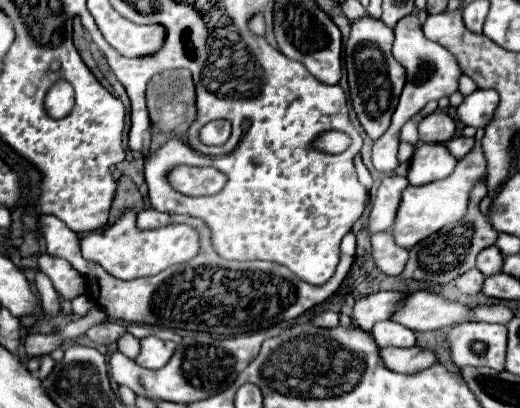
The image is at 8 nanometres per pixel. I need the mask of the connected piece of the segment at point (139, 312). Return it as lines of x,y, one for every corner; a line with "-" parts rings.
153,208
139,212
137,226
139,228
159,228
167,224
189,224
201,236
201,252
185,262
171,266
157,276
151,278
137,278
131,282
119,280
107,274
99,264
89,262
79,252
79,234
69,230
59,218
43,216
41,218
41,232
45,236
45,248
53,256
61,256
71,262
87,280
91,288
91,298
95,296
97,304
105,310
109,320
123,320
127,324
151,324
151,326
165,326
177,330
195,330
195,332
209,332
219,336
235,336
271,328
281,322
291,322
299,318
309,308
325,302
335,290
341,286
345,276
351,270
355,260
357,238
355,232
349,232
341,242
341,262
337,266
335,276
323,286
307,286
307,282
299,280
291,270
271,264
271,262
231,262
215,256
211,244
211,230
205,226
203,220
191,216
177,216
177,214
163,214

